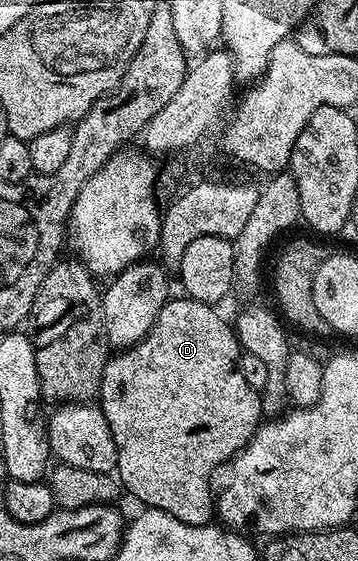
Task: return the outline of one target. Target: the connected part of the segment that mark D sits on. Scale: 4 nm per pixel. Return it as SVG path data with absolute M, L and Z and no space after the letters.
M188 297L180 298L170 298L169 302L163 305L163 309L159 309L159 317L155 317L155 325L151 325L147 337L142 339L136 347L118 350L105 362L99 392L99 406L107 417L107 425L111 429L111 437L115 441L115 449L117 450L115 475L120 486L126 492L129 490L145 507L154 507L163 513L171 513L171 517L175 517L192 527L203 527L215 515L215 491L214 488L209 488L209 482L212 481L216 471L218 474L229 460L235 458L247 446L253 434L261 426L263 422L261 396L255 389L251 389L251 385L247 385L243 373L239 373L239 357L243 352L241 343L237 339L236 330L231 326L230 320L228 323L217 312L220 310L216 306L200 303Z

